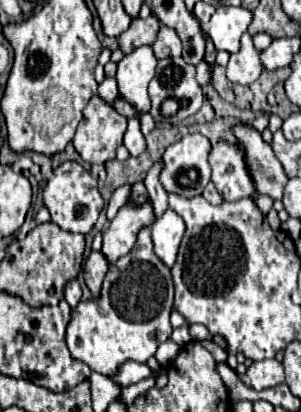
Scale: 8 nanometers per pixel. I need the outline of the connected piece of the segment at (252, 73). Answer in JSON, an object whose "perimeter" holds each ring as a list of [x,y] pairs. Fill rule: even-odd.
{"perimeter":[[[243,34],[241,50],[231,54],[227,64],[227,78],[235,84],[251,84],[259,78],[263,66],[259,60],[259,52],[253,46],[251,34]]]}

